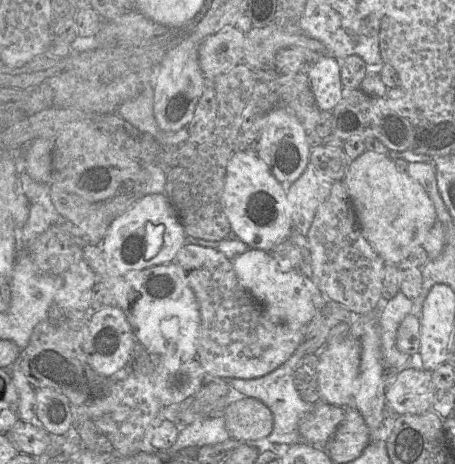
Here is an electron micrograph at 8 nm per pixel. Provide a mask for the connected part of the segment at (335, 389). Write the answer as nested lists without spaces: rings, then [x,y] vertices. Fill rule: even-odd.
[[[349,336],[328,344],[318,357],[316,379],[321,401],[353,407],[361,358],[359,339]]]

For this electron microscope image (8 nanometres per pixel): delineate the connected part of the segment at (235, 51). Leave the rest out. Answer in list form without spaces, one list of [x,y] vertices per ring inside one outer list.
[[[236,26],[206,37],[199,47],[199,65],[208,81],[243,63],[245,34]]]

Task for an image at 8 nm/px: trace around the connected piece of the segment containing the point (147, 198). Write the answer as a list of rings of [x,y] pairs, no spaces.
[[[165,193],[143,195],[130,209],[113,218],[102,240],[106,260],[120,272],[143,270],[175,261],[186,233]]]

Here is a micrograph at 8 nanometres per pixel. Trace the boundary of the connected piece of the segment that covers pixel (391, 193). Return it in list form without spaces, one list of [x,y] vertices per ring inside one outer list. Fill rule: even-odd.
[[[366,149],[350,162],[343,182],[362,234],[384,263],[399,264],[416,248],[422,247],[428,232],[437,222],[435,207],[424,188],[405,171],[400,171],[388,155]]]

